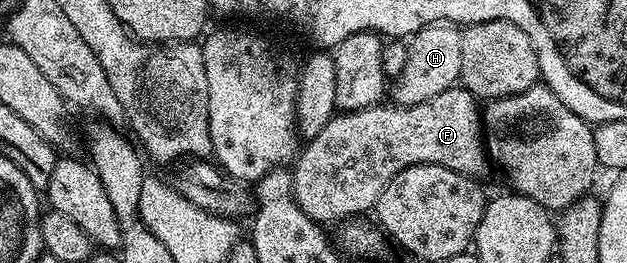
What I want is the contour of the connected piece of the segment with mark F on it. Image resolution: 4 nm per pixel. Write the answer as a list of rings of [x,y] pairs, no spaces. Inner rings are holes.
[[[452,86],[411,107],[386,106],[335,114],[297,152],[292,163],[292,198],[315,223],[337,224],[369,212],[388,181],[412,165],[444,165],[471,177],[485,173],[488,155],[480,138],[480,103],[465,87]]]

